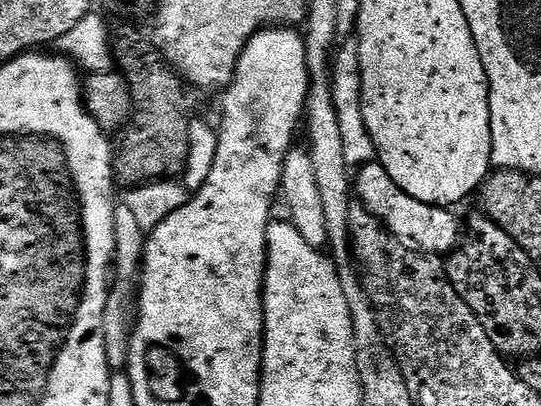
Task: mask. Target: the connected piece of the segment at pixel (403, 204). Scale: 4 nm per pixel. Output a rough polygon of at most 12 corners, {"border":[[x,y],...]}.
{"border":[[381,164],[353,193],[388,233],[421,253],[460,244],[454,212],[401,191]]}

